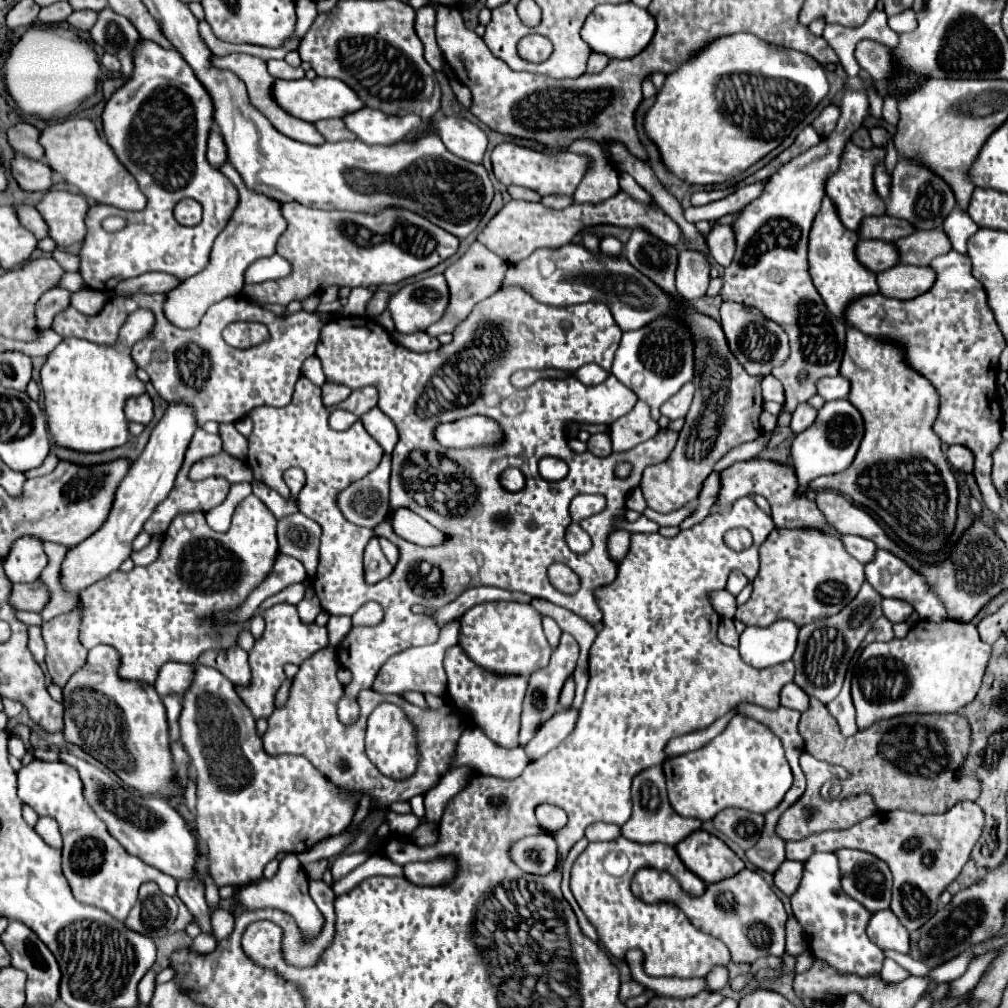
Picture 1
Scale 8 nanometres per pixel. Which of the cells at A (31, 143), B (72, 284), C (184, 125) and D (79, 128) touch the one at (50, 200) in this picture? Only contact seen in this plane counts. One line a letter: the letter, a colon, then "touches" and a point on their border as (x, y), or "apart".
A: apart
B: apart
C: touches (85, 223)
D: touches (84, 196)

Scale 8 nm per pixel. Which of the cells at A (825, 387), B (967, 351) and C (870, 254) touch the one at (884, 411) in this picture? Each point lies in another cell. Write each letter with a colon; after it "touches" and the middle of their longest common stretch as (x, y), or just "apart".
A: touches (849, 382)
B: touches (912, 367)
C: apart

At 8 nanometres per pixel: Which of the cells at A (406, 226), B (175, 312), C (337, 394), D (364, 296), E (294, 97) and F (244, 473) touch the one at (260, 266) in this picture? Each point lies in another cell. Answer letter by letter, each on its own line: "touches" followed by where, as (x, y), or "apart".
A: touches (278, 278)
B: touches (252, 263)
C: apart
D: apart
E: apart
F: apart

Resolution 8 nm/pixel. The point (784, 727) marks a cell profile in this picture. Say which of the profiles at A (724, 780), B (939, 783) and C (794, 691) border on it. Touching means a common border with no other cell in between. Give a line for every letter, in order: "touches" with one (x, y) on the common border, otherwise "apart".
A: touches (774, 735)
B: touches (799, 733)
C: touches (789, 708)

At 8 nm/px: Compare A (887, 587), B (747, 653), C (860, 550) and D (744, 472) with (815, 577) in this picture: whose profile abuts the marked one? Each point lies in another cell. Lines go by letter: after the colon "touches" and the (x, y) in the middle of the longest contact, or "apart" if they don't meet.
A: touches (864, 572)
B: touches (776, 621)
C: touches (850, 553)
D: touches (797, 528)

